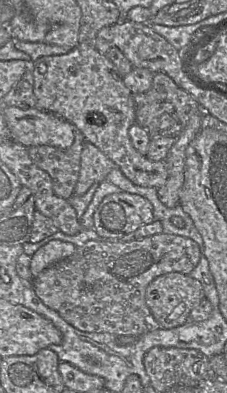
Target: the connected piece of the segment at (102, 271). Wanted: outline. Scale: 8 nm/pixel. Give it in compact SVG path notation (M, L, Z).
M160 233L139 240L117 242L90 240L76 248L69 257L44 269L32 280L36 295L67 323L83 332L141 336L160 326L145 302L146 288L155 278L170 272L189 274L199 263L198 244L190 238Z

